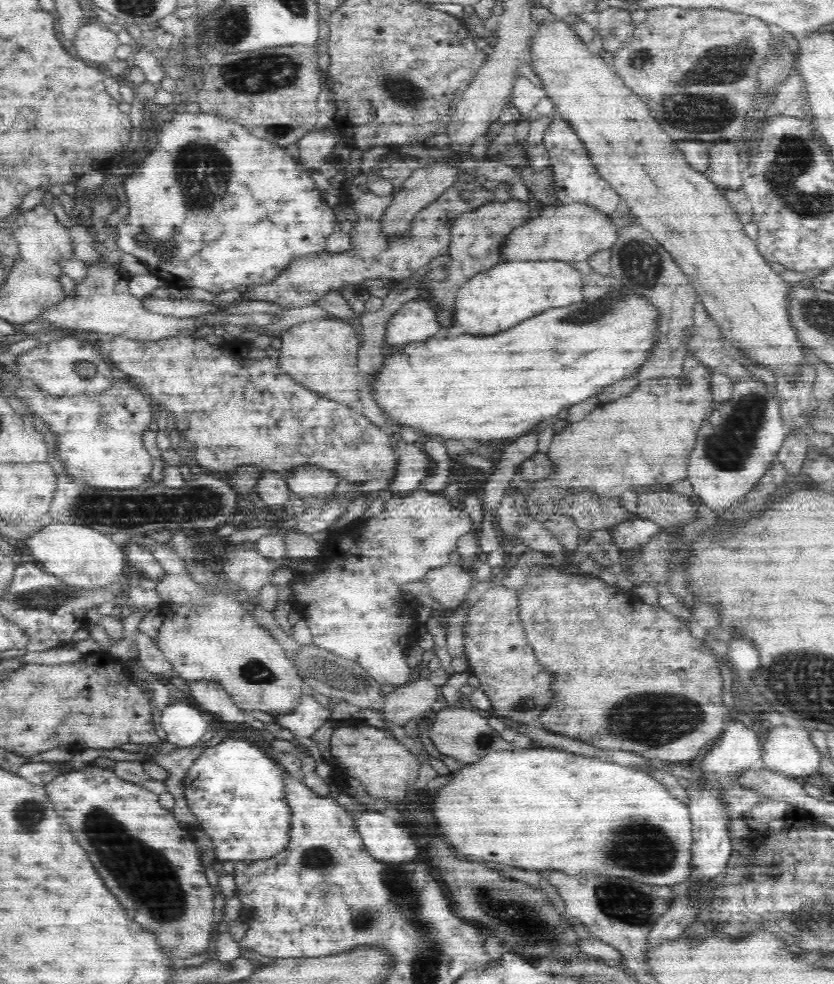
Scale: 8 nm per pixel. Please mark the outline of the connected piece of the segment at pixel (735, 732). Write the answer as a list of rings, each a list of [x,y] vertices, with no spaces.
[[[738,720],[728,722],[727,728],[721,734],[721,737],[713,743],[700,757],[701,769],[707,773],[715,773],[720,776],[718,781],[728,781],[737,771],[754,767],[762,759],[762,750],[759,742],[763,739],[763,734],[755,734],[753,730]]]

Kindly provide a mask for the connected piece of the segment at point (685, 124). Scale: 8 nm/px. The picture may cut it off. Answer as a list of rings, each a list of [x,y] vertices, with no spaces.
[[[656,7],[650,9],[647,12],[645,20],[636,25],[628,43],[625,43],[613,53],[613,69],[636,94],[644,98],[647,105],[651,108],[651,113],[660,121],[660,124],[664,127],[664,130],[672,140],[698,140],[709,144],[716,143],[717,141],[735,141],[735,139],[741,135],[743,127],[746,124],[745,119],[751,111],[752,106],[755,105],[755,96],[760,92],[761,88],[759,73],[764,64],[768,64],[770,60],[768,55],[773,55],[770,44],[772,44],[772,40],[774,40],[777,34],[778,32],[775,27],[754,15],[746,15],[715,8],[683,9],[680,7]]]

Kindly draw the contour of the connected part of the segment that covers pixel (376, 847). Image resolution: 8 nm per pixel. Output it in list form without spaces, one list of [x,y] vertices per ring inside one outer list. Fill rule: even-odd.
[[[366,811],[355,821],[358,832],[362,837],[364,850],[372,859],[385,866],[400,866],[399,864],[415,862],[418,858],[418,844],[416,836],[410,836],[408,826],[398,824],[394,819],[383,815],[379,811]]]

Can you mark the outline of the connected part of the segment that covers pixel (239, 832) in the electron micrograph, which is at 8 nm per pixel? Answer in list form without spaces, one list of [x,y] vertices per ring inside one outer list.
[[[224,738],[216,746],[204,748],[184,777],[184,792],[192,812],[197,816],[200,829],[212,840],[219,862],[252,864],[274,858],[288,848],[291,839],[292,809],[285,789],[287,773],[262,748],[242,738]]]

